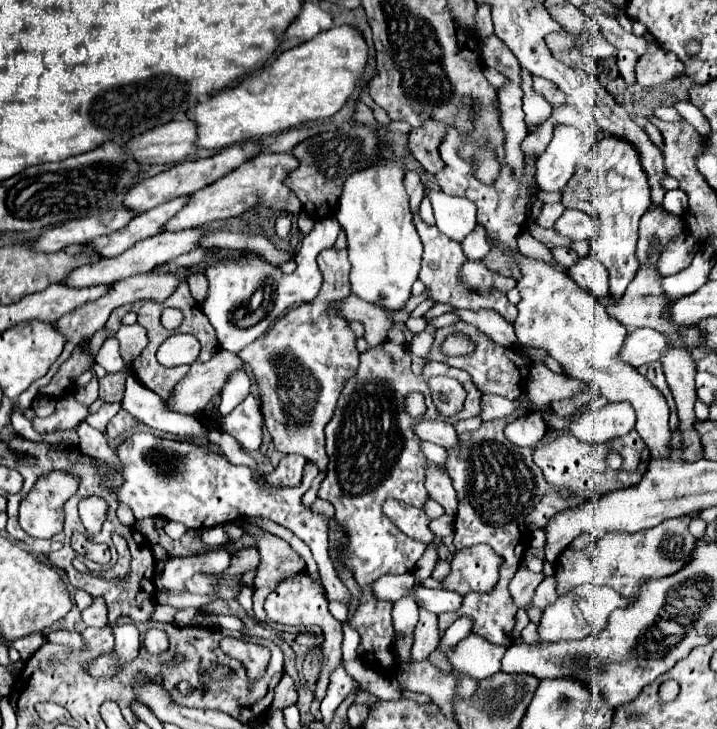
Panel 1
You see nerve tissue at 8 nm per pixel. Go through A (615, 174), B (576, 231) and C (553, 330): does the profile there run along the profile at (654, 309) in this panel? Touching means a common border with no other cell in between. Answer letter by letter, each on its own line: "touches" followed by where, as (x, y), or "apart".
A: touches (628, 284)
B: apart
C: touches (614, 317)

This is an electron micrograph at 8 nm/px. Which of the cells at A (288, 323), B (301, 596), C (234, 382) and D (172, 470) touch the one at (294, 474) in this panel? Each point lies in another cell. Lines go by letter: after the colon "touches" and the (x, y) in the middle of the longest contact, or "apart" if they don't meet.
A: touches (297, 453)
B: apart
C: apart
D: touches (286, 486)

